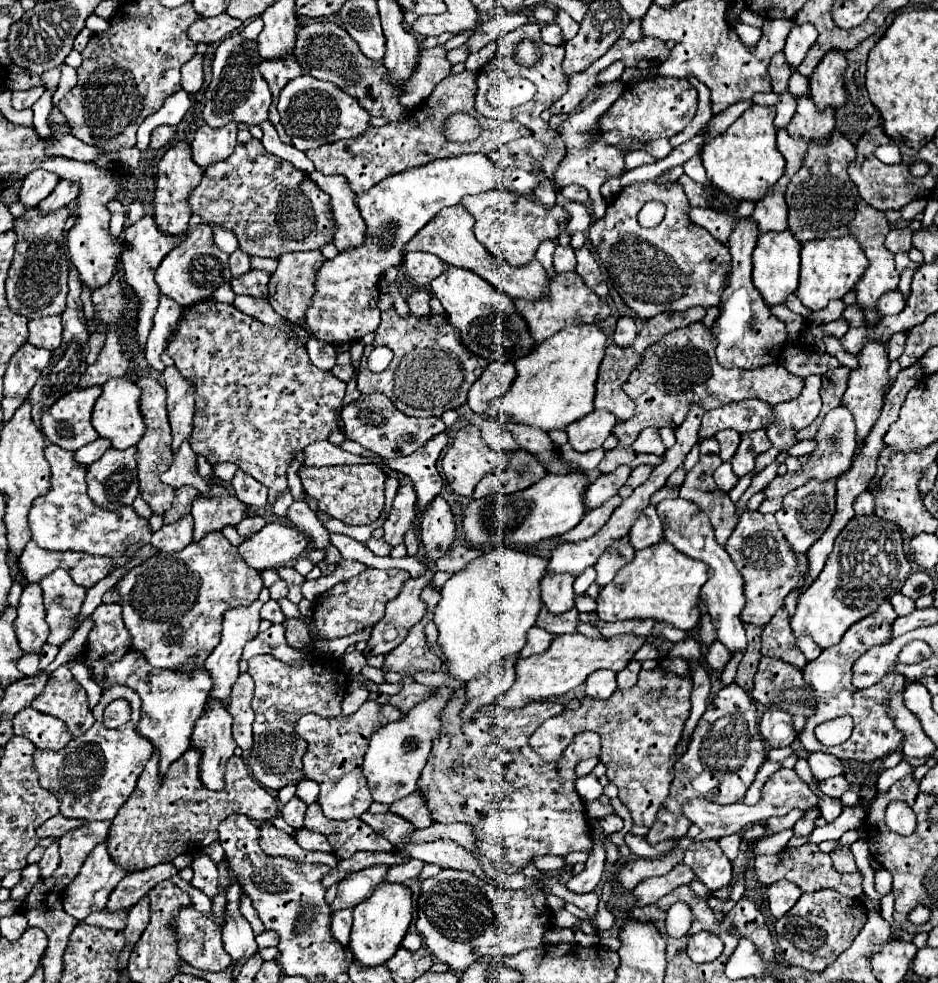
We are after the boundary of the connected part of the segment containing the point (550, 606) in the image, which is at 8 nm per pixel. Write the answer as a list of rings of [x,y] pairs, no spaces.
[[[547,574],[541,580],[541,600],[549,614],[563,614],[575,606],[573,580],[575,576],[571,574]]]

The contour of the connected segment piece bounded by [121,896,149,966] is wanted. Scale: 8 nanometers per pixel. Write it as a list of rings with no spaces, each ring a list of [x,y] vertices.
[[[143,896],[143,898],[127,912],[127,926],[125,926],[125,930],[123,930],[123,934],[125,934],[125,938],[127,938],[127,944],[125,944],[123,952],[121,952],[121,964],[123,964],[123,966],[127,966],[127,958],[129,958],[131,950],[133,950],[133,946],[135,946],[135,942],[141,938],[143,930],[147,928],[147,924],[149,924],[149,898]]]

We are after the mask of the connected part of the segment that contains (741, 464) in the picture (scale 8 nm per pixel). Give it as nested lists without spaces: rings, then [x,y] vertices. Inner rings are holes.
[[[751,432],[741,434],[741,444],[739,444],[735,456],[731,458],[733,472],[735,472],[739,478],[745,476],[745,474],[749,474],[749,472],[755,468],[755,458],[757,458],[757,454],[759,454],[759,452],[755,452]]]

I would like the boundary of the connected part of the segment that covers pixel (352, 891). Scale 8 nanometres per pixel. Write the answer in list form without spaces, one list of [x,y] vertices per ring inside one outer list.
[[[369,866],[343,878],[339,882],[339,892],[335,902],[331,904],[331,910],[351,908],[363,902],[365,898],[369,898],[369,894],[373,892],[373,886],[377,886],[387,876],[389,868],[391,866]]]

